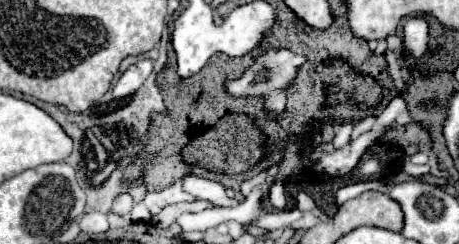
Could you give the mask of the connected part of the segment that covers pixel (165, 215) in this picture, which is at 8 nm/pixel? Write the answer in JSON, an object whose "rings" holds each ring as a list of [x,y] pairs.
{"rings":[[[205,200],[167,205],[167,208],[163,208],[163,210],[152,219],[152,224],[159,226],[159,228],[169,228],[169,226],[179,218],[179,214],[200,212],[205,209],[213,209],[214,207],[216,206]]]}

